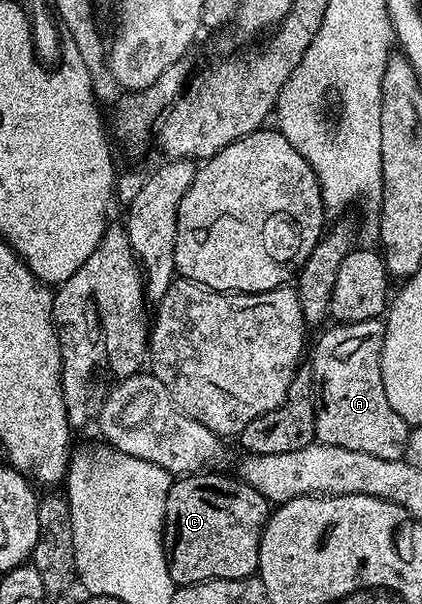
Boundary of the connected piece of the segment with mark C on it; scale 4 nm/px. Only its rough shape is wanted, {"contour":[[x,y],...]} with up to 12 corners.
{"contour":[[219,471],[172,480],[176,586],[256,576],[272,502]]}

